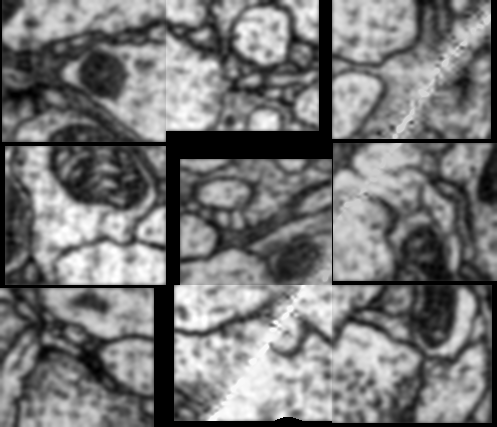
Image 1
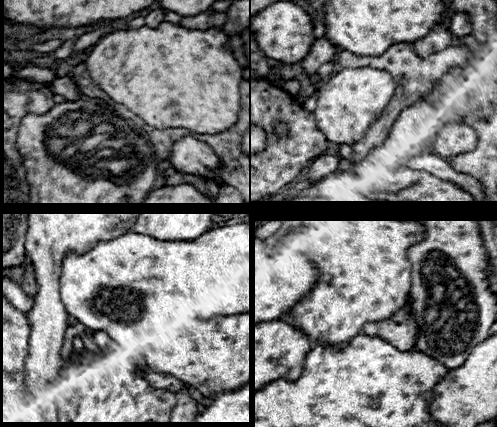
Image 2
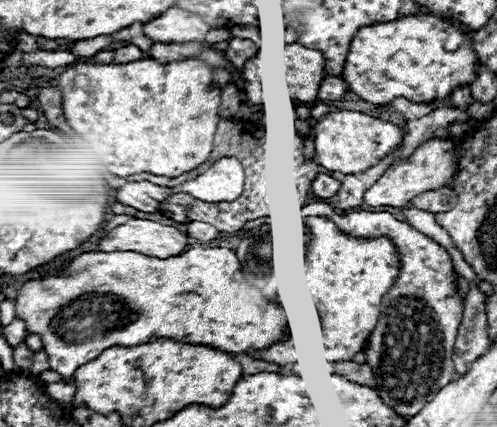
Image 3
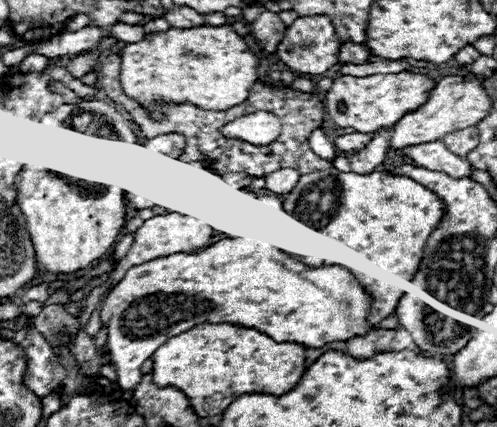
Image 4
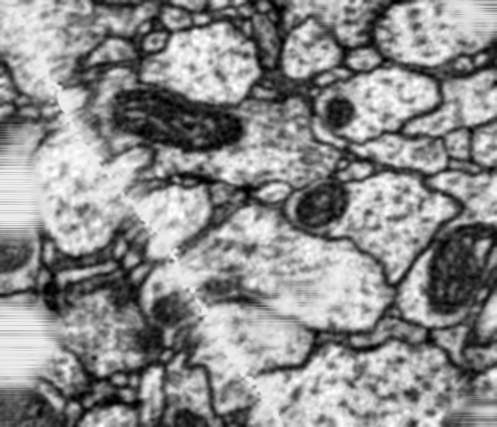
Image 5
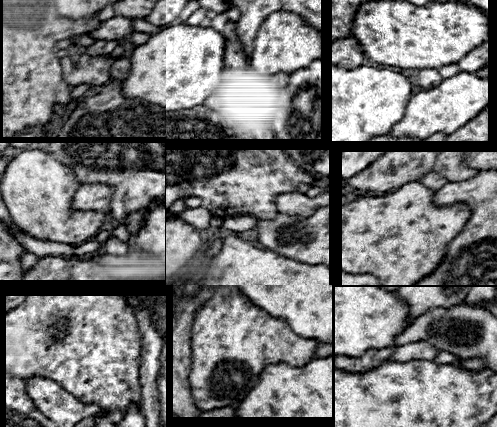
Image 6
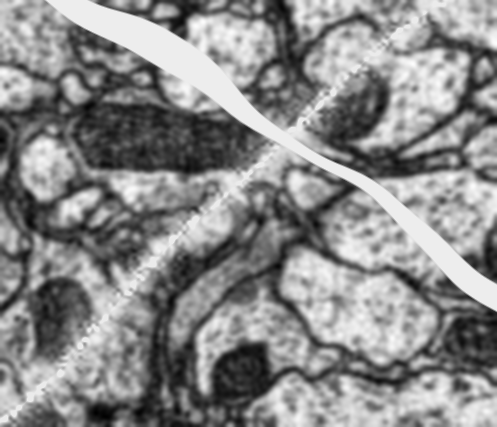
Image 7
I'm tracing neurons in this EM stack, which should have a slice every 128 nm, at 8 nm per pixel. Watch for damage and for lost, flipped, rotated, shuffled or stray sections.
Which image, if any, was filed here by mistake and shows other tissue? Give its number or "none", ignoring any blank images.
none

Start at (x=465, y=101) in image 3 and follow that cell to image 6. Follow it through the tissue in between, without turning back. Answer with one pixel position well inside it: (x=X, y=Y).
(x=428, y=78)

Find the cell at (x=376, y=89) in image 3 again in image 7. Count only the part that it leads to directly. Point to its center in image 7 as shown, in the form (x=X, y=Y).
(x=495, y=15)

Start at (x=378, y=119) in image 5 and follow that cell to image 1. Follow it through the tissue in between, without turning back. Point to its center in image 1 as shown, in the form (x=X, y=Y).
(x=336, y=113)

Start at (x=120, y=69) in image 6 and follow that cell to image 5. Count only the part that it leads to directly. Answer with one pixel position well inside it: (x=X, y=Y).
(x=155, y=41)

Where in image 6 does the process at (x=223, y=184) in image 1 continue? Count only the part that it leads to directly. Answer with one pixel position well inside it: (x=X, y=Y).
(x=91, y=197)

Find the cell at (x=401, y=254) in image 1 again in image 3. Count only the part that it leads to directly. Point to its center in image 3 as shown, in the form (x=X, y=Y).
(x=412, y=355)

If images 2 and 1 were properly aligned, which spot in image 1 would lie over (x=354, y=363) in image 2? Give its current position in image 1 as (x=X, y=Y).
(x=342, y=347)

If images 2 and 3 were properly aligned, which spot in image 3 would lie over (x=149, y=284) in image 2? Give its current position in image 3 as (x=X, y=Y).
(x=108, y=295)

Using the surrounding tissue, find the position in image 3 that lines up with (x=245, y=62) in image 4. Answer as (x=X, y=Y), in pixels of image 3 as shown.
(x=215, y=100)

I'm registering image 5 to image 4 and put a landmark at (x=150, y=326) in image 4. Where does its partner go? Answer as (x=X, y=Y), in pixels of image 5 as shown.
(x=165, y=322)

